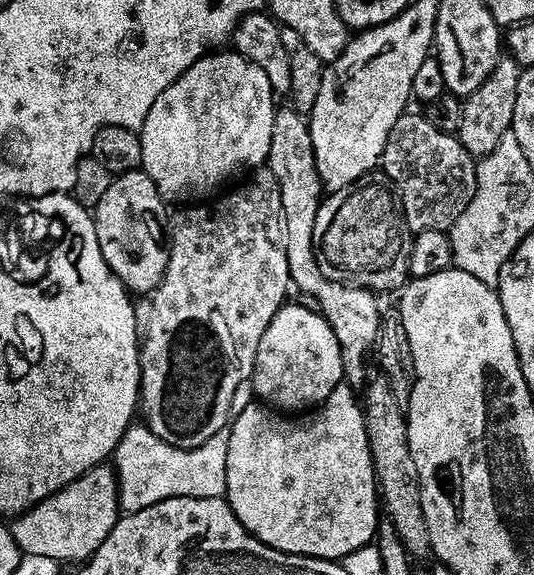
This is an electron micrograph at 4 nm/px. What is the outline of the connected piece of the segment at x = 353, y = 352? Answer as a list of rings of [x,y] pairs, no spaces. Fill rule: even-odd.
[[[296,108],[278,109],[275,120],[275,132],[271,136],[271,152],[267,163],[268,169],[275,172],[275,176],[281,185],[281,212],[283,215],[283,229],[287,239],[285,251],[287,252],[287,264],[289,265],[289,277],[292,285],[297,286],[309,298],[314,298],[316,309],[331,324],[335,332],[335,340],[339,340],[339,348],[345,365],[345,376],[348,385],[361,388],[370,381],[369,353],[374,353],[381,336],[381,316],[383,306],[377,303],[378,295],[374,291],[346,286],[343,282],[327,280],[317,263],[317,253],[313,247],[313,233],[315,232],[315,220],[323,201],[323,187],[319,168],[315,160],[315,144],[311,140],[311,132],[306,115]]]

